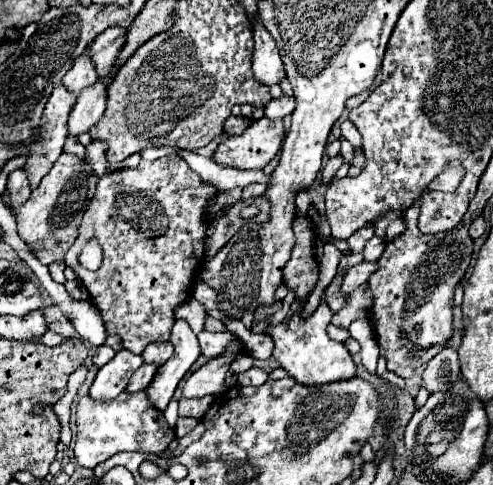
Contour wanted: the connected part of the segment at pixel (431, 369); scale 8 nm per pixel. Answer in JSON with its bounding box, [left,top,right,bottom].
[424,348,460,394]

